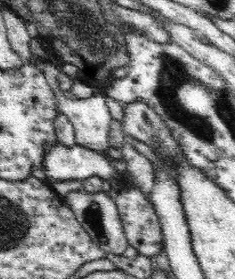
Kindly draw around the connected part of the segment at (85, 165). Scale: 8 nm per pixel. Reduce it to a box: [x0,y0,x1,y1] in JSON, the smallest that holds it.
[39,141,130,187]

